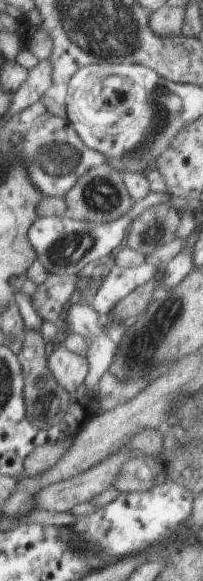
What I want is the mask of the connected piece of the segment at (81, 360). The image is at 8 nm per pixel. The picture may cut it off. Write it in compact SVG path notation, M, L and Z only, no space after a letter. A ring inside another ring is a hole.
M63 345L53 347L47 356L47 366L56 383L68 393L84 384L88 375L87 357L70 353Z

